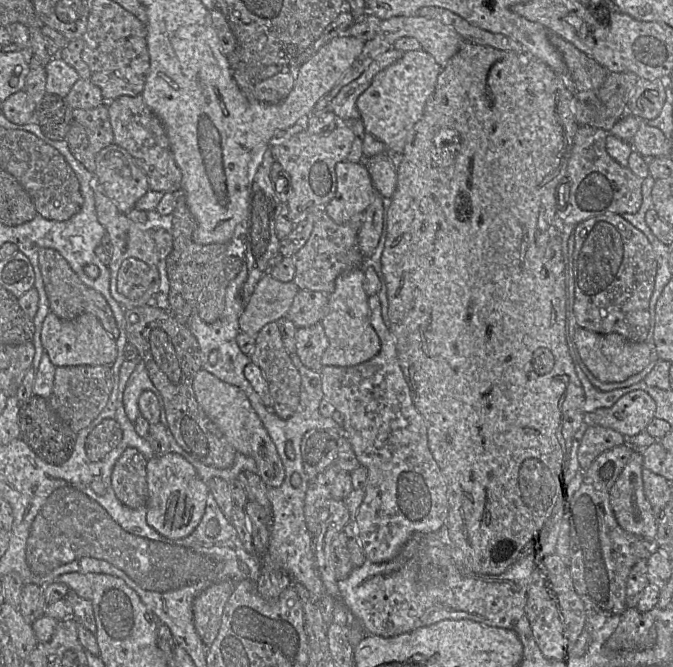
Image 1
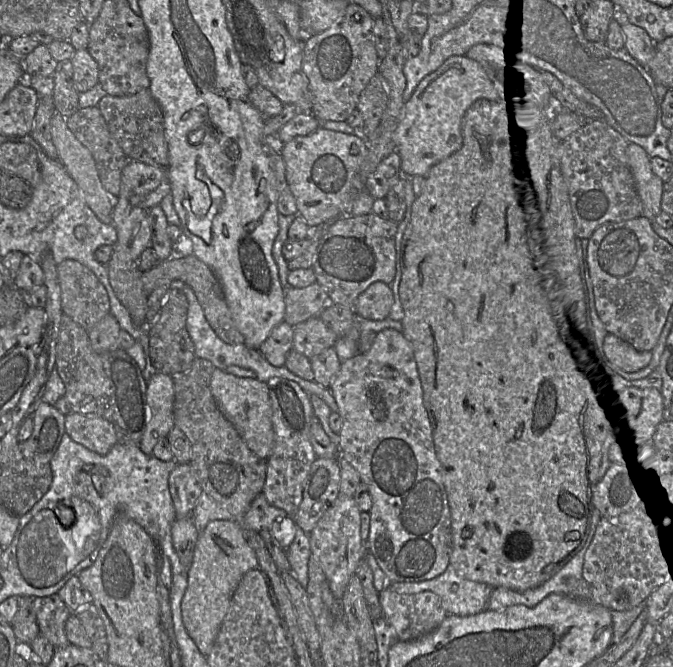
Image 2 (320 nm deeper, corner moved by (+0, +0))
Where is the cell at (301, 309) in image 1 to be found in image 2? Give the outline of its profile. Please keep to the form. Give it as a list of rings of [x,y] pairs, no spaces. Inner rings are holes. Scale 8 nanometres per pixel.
[[[313,316],[293,328],[293,349],[308,359],[334,347],[338,339],[319,316]]]

